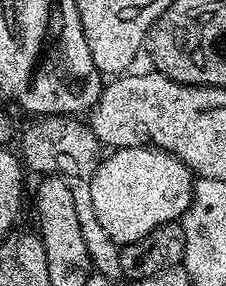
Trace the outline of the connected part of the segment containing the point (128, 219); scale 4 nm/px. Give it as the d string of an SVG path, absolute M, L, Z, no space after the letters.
M146 146L144 148L118 148L110 151L102 159L101 165L93 171L87 184L87 195L91 198L96 227L102 228L117 246L130 244L155 230L164 224L171 224L182 219L192 202L193 187L195 183L194 173L179 158L175 158L170 152L163 152L160 148Z

